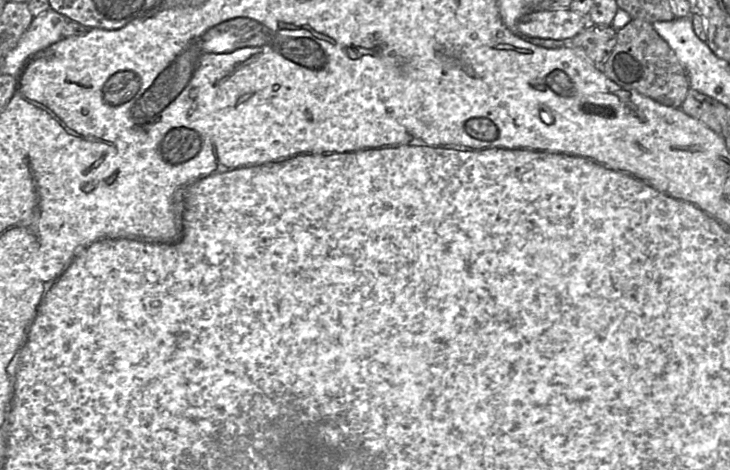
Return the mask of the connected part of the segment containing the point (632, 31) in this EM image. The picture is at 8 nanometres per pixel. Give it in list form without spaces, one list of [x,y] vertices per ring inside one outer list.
[[[632,19],[616,33],[616,43],[602,65],[603,73],[625,89],[632,89],[665,106],[680,108],[690,89],[685,69],[652,24]]]

